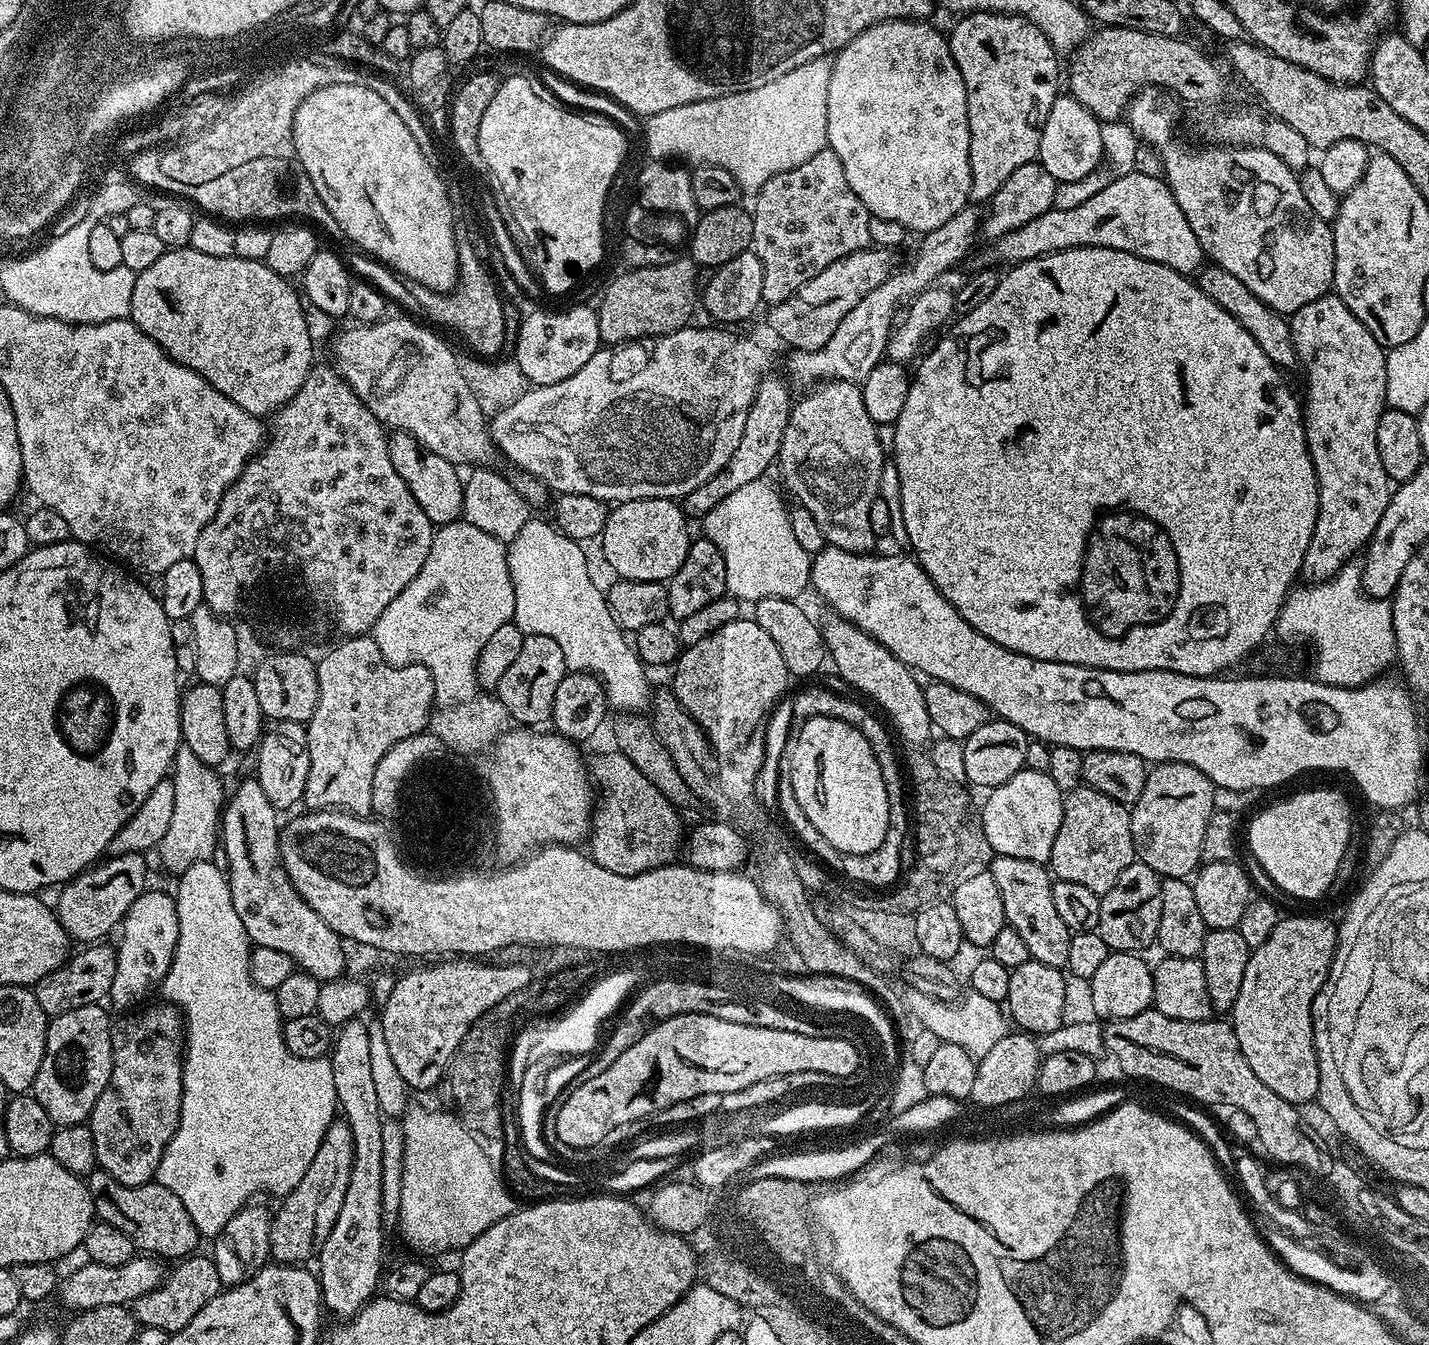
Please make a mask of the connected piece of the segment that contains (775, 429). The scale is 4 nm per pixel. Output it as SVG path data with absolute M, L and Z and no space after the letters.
M765 374L760 377L760 385L754 394L754 402L746 414L746 426L742 430L742 442L734 446L734 454L730 454L730 462L714 478L710 478L698 490L690 490L690 494L683 497L682 507L684 515L689 518L702 518L718 502L723 502L729 494L734 494L741 486L746 486L749 482L763 480L769 474L768 467L777 463L780 447L782 446L782 434L786 434L786 422L792 413L794 403L793 389L789 381L783 375L771 376Z

